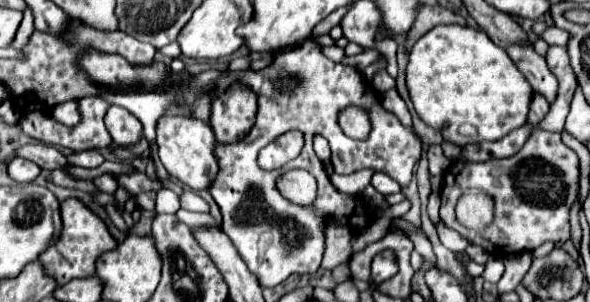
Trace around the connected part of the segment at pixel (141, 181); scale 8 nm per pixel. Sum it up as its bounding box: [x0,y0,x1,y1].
[113,173,161,193]

